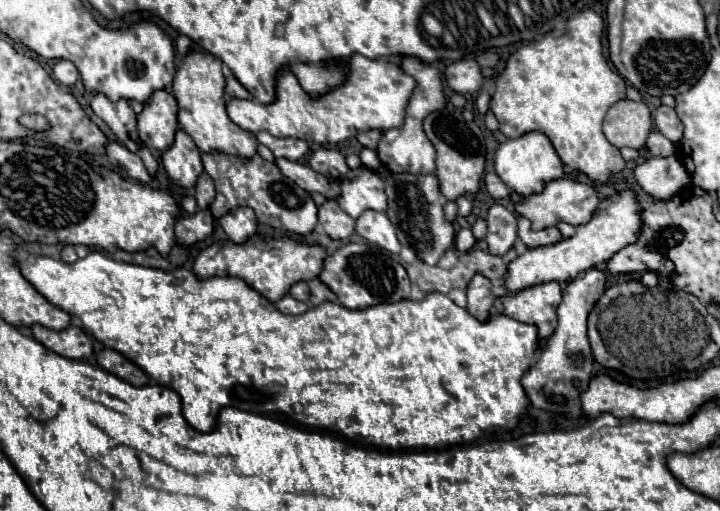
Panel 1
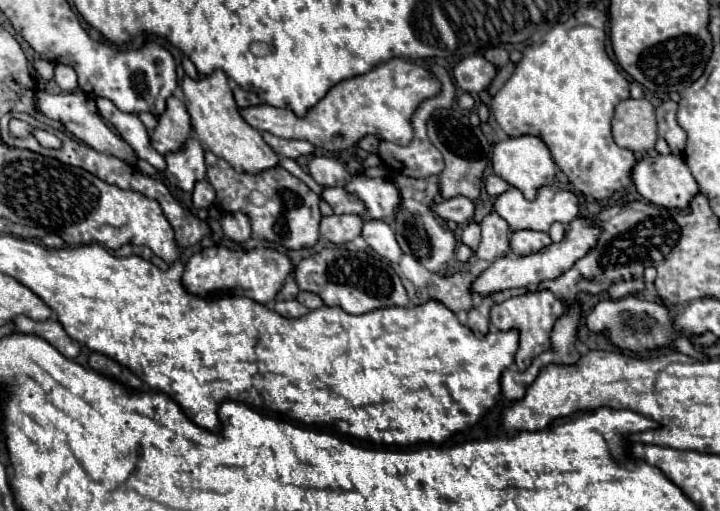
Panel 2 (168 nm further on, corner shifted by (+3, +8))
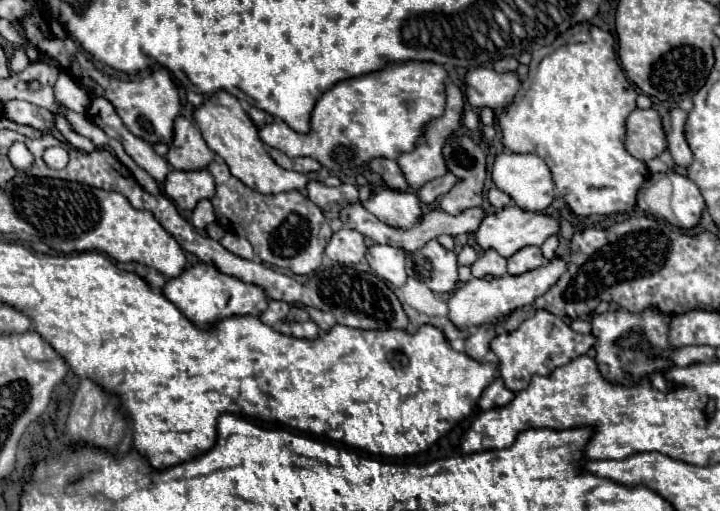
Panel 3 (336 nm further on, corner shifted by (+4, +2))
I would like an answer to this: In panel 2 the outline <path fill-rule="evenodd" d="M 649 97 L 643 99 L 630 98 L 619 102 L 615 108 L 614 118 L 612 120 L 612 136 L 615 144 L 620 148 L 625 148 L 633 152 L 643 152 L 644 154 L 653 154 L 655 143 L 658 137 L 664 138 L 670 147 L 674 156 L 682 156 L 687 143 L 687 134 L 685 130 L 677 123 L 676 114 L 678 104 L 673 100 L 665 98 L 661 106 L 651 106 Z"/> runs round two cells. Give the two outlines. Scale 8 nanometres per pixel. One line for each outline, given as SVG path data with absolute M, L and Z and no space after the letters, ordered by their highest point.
M649 97L619 102L612 120L615 144L633 152L653 154L658 139L658 125Z
M668 98L661 106L655 106L658 137L664 138L674 156L682 156L687 143L685 130L677 123L678 104Z

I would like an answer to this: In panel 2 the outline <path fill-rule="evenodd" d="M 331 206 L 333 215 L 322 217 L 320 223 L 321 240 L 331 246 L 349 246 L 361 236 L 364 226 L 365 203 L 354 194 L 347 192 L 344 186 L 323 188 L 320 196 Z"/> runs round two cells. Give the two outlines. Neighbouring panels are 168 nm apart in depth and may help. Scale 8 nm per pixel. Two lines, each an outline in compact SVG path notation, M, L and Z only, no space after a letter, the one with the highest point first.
M344 186L323 188L320 197L331 206L333 213L339 216L356 214L363 218L367 213L365 203L358 196L347 192Z
M356 214L337 215L322 217L320 223L321 240L329 240L325 242L331 246L342 247L349 246L358 236L361 236L364 226L362 217Z

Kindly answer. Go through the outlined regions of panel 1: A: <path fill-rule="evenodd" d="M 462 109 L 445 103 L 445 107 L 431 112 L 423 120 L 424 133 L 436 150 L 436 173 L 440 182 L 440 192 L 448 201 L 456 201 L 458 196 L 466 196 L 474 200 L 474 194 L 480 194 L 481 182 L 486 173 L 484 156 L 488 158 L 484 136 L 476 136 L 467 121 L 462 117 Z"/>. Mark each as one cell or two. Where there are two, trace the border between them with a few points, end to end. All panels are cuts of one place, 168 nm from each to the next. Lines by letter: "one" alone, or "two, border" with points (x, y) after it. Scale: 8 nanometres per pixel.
A: one

